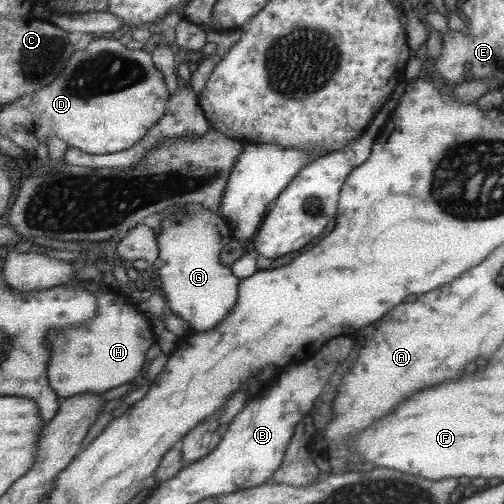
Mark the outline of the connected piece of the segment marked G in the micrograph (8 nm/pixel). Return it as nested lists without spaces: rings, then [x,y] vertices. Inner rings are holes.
[[[191,204],[171,206],[174,215],[160,222],[156,232],[158,238],[158,259],[152,263],[161,282],[163,296],[172,314],[189,323],[191,332],[205,332],[225,320],[238,298],[237,280],[217,262],[223,244],[233,239],[225,220],[217,214],[213,216],[203,207]],[[179,207],[187,207],[191,213],[184,215]]]

